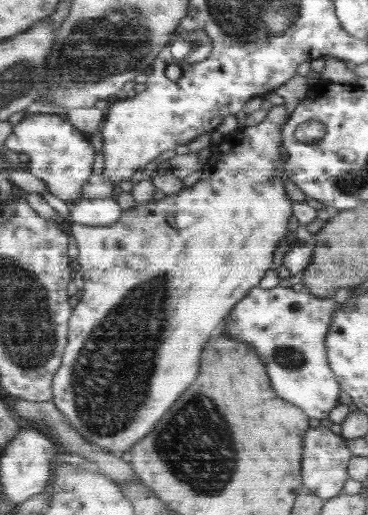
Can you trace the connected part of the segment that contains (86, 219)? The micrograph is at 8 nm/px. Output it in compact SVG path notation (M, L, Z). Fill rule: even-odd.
M116 196L80 199L73 206L71 221L86 226L113 226L121 222L125 212Z

